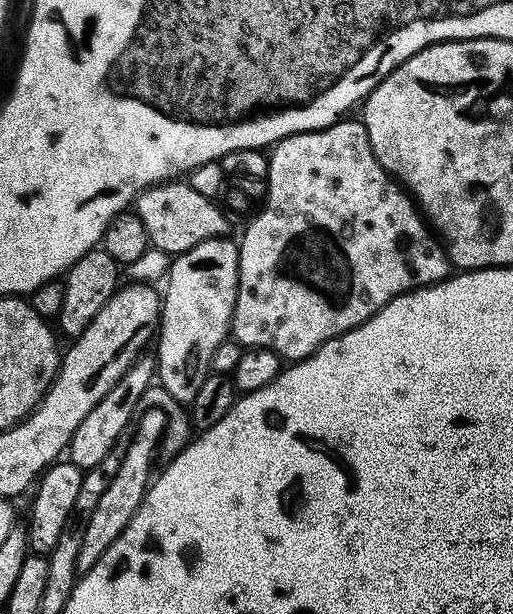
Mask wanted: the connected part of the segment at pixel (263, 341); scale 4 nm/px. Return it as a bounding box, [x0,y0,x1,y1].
[231,117,451,361]

